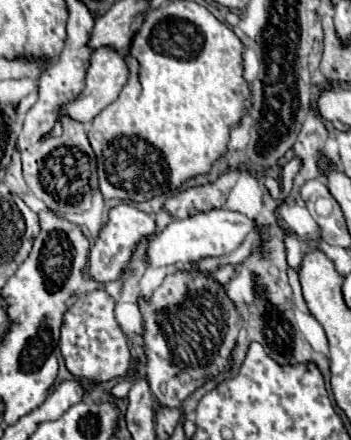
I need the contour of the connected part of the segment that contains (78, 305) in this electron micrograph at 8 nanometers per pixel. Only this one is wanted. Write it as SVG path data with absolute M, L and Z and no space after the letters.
M97 289L93 293L87 293L85 297L77 297L67 309L65 321L61 325L59 349L73 377L99 385L117 377L127 377L131 367L129 341L113 317L113 305L115 299L105 293L105 289Z

